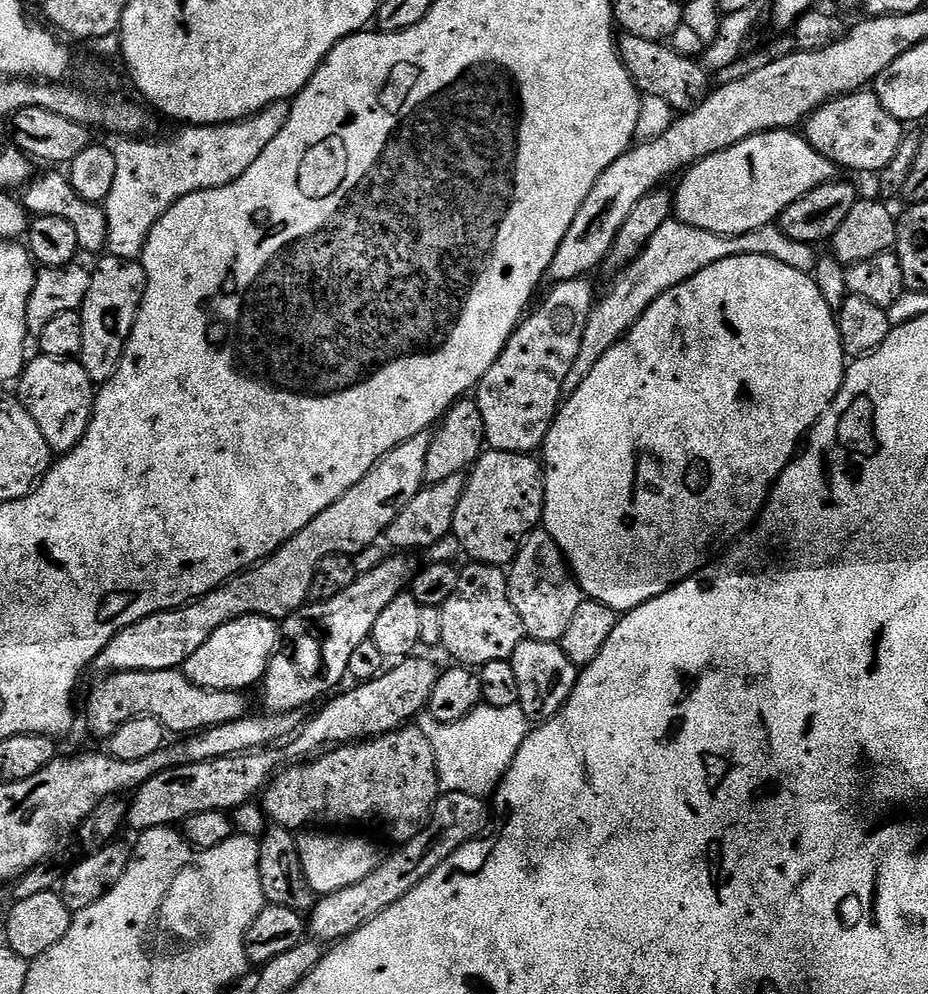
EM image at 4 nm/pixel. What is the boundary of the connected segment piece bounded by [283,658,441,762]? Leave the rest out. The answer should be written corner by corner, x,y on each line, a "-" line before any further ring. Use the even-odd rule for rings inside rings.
405,658
389,667
378,678
357,683
352,686
356,688
349,692
336,694
341,696
333,695
325,708
317,707
317,712
305,724
303,721
291,739
283,745
289,761
300,762
315,757
329,746
343,746
370,740
373,736
384,736
387,732
407,725
411,716
419,717
428,707
428,699
434,690
434,682
438,682
441,669
435,668
428,660
416,659

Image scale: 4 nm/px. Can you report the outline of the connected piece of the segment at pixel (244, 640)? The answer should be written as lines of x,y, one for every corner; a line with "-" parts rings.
243,616
223,624
206,642
202,642
200,649
190,654
190,658
182,666
184,675
203,688
214,690
248,690
251,684
259,685
263,681
270,658
276,652
280,643
280,624
268,616

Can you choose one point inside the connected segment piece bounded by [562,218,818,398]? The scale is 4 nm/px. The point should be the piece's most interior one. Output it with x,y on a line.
678,251

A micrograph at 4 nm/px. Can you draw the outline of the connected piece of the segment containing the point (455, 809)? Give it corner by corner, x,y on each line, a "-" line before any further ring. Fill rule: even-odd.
461,792
437,795
432,811
423,825
425,828
417,836
410,837
397,852
392,852
389,856
387,853
374,872
357,884
330,892
315,901
317,904
313,906
312,913
307,913
306,916
307,931
317,941
336,942
356,932
378,913
385,912
415,884
425,880
440,865
441,860
449,859
453,855
452,851
463,842
464,835
476,834
487,826
490,808
484,804
487,803
481,797

